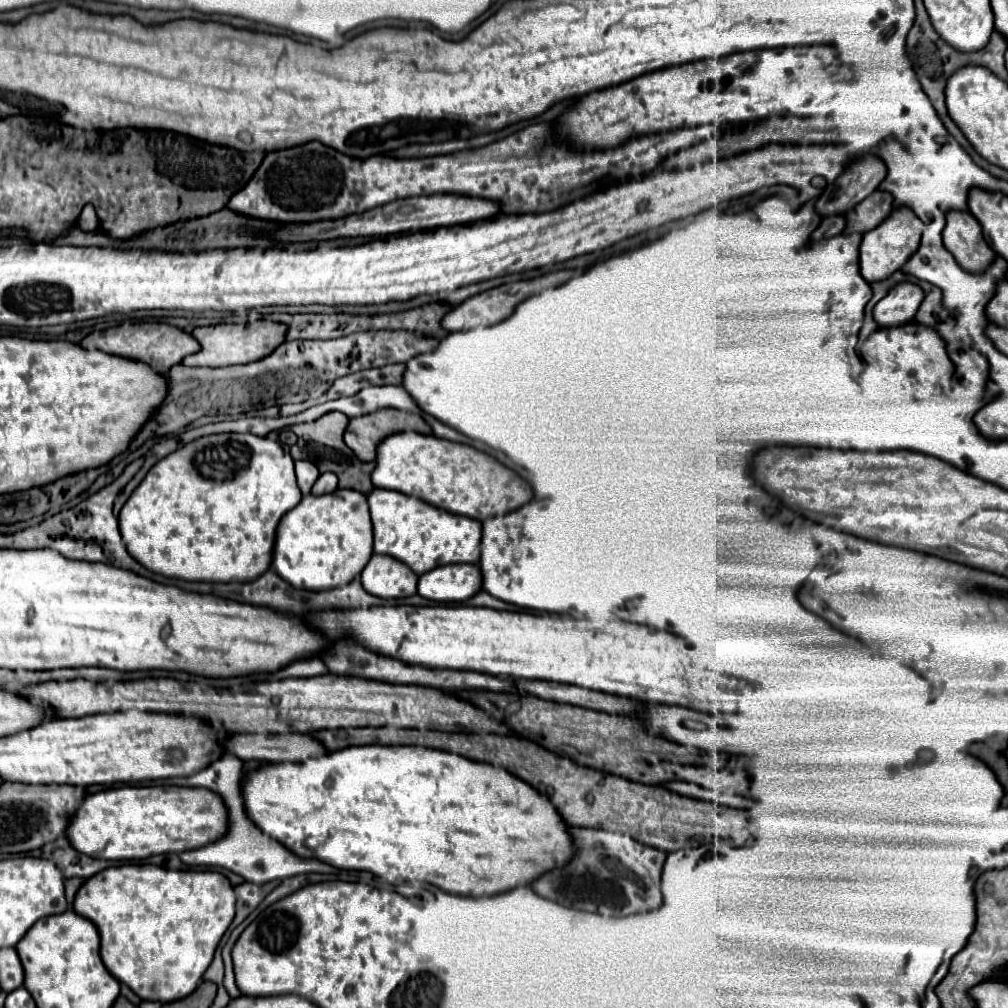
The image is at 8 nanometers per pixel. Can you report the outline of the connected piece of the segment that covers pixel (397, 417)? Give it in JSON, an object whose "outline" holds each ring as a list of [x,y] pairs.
{"outline":[[[382,408],[380,412],[372,412],[372,416],[350,420],[344,442],[362,462],[372,462],[376,460],[376,448],[384,438],[408,430],[418,434],[432,434],[432,428],[424,422],[422,416]]]}

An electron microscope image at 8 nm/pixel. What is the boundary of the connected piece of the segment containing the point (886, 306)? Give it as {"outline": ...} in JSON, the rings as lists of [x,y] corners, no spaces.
{"outline":[[[896,284],[886,298],[882,298],[874,308],[874,320],[880,328],[894,328],[914,320],[918,306],[924,300],[924,292],[912,284]]]}

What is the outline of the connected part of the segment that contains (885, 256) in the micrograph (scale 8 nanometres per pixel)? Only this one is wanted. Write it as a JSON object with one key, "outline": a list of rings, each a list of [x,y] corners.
{"outline":[[[894,208],[888,220],[880,224],[880,228],[866,232],[860,242],[860,258],[858,258],[860,274],[864,276],[864,280],[870,284],[880,282],[890,278],[898,268],[902,268],[902,264],[916,252],[922,230],[924,230],[924,224],[916,218],[916,214],[910,208]]]}

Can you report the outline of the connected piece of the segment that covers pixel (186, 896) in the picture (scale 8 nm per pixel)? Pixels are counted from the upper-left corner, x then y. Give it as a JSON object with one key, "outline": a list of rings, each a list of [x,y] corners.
{"outline":[[[124,864],[124,866],[110,866],[102,872],[98,872],[96,876],[86,880],[86,886],[80,886],[80,890],[76,892],[74,904],[72,904],[74,912],[92,920],[94,926],[100,932],[100,954],[104,960],[104,966],[108,968],[108,972],[112,976],[116,976],[118,982],[124,982],[132,992],[136,992],[142,1000],[156,1000],[156,1002],[172,1002],[172,1000],[180,1000],[188,994],[194,992],[194,988],[198,986],[202,974],[206,972],[206,968],[210,966],[212,958],[214,958],[214,950],[216,944],[220,942],[222,934],[228,930],[232,918],[234,918],[234,910],[236,910],[236,898],[234,898],[234,890],[232,884],[228,882],[228,878],[220,872],[194,872],[194,870],[164,870],[160,866],[154,864]]]}

